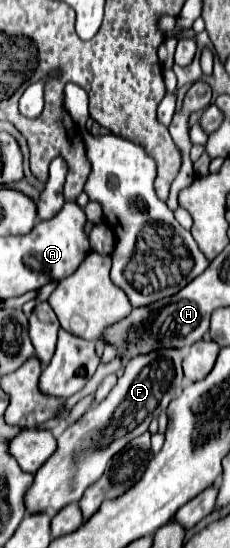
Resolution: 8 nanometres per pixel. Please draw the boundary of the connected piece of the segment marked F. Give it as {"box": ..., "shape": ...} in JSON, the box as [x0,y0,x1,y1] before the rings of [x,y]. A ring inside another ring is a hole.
{"box":[24,350,182,516],"shape":[[[160,350],[132,358],[108,398],[88,410],[78,422],[60,434],[56,452],[38,468],[32,486],[24,494],[26,514],[46,512],[54,516],[64,506],[78,502],[84,490],[102,476],[108,460],[118,454],[132,438],[146,432],[150,420],[158,418],[170,400],[180,394],[182,378],[180,350]]]}

